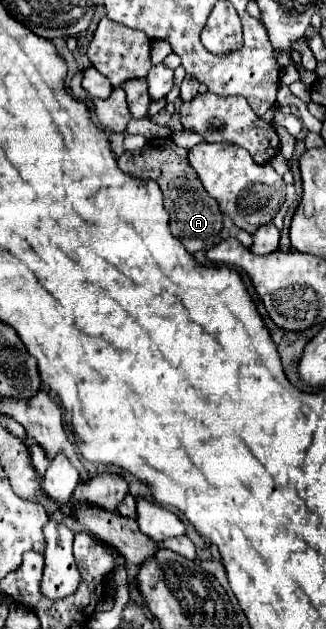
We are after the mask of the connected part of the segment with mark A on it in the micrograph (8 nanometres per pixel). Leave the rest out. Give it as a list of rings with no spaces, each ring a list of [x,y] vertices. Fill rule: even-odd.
[[[153,138],[147,140],[139,152],[125,152],[117,164],[121,170],[133,170],[133,176],[141,180],[155,180],[159,184],[163,192],[163,204],[171,216],[171,232],[191,254],[197,250],[209,250],[219,242],[219,232],[223,226],[219,206],[213,198],[209,198],[209,194],[205,194],[201,182],[197,182],[197,174],[189,170],[185,148],[179,148],[171,138]]]

